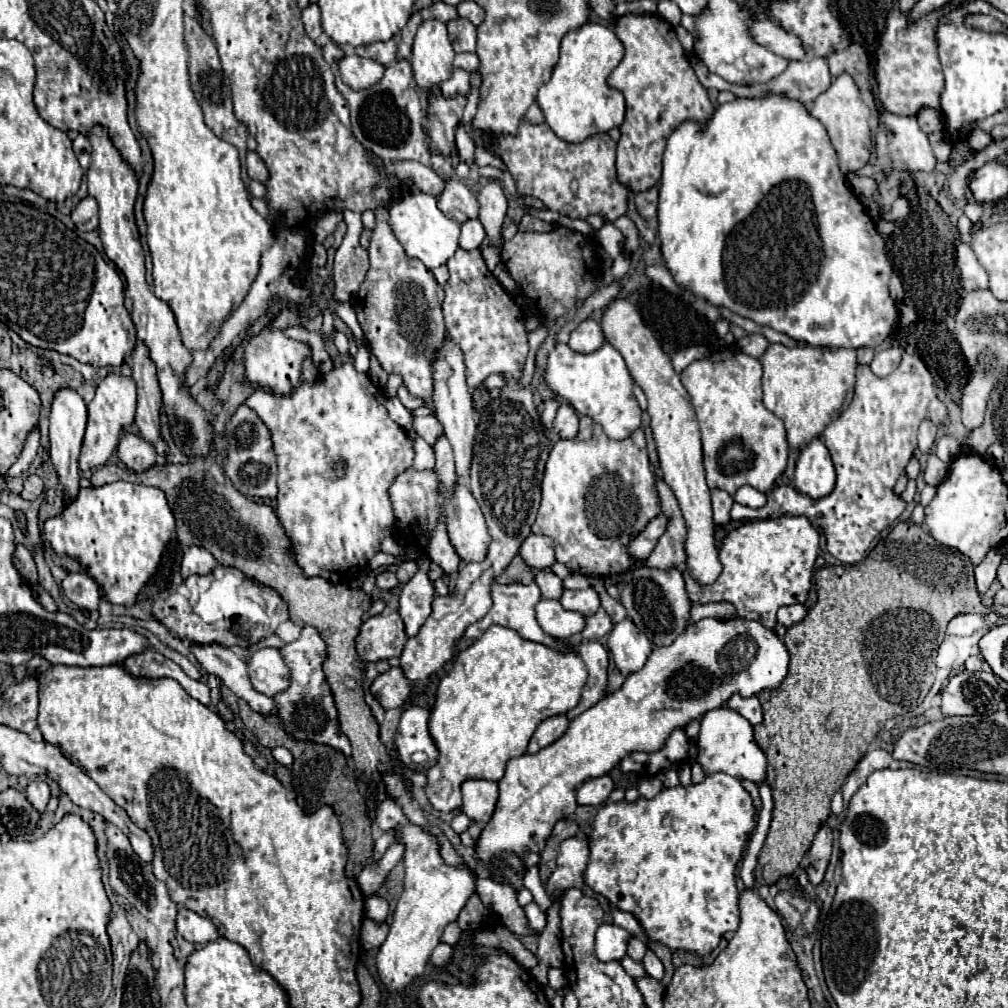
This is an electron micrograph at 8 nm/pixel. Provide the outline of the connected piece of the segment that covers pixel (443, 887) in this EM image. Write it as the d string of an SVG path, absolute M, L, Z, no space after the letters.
M378 792L378 796L382 798L382 802L373 813L372 838L375 842L383 833L390 830L396 834L396 842L404 844L406 878L404 878L404 892L398 900L394 920L390 924L390 934L386 942L380 946L376 966L388 990L400 992L416 976L424 972L430 952L440 942L442 930L450 922L456 922L458 914L462 912L470 896L476 894L476 872L468 864L450 866L442 862L442 854L438 850L440 846L438 838L434 838L434 834L426 834L422 826L414 826L406 818L406 814L402 814L402 808L392 798L388 798L382 792Z

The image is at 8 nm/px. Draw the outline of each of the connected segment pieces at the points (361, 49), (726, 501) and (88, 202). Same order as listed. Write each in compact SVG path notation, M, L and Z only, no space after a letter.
M394 36L392 40L388 42L374 42L374 44L362 44L356 48L356 54L362 56L362 58L372 58L380 64L390 64L394 62L394 52L396 52L396 46L400 42L400 36Z
M712 490L712 510L714 510L714 522L718 526L724 526L730 522L730 508L734 500L724 490Z
M87 196L72 210L72 222L82 232L92 232L98 228L98 202Z

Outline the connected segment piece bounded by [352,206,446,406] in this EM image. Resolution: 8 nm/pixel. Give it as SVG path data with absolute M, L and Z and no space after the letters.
M374 208L376 226L370 238L370 270L362 282L358 294L352 298L358 322L362 324L372 354L380 360L382 368L388 374L400 374L404 386L426 400L432 406L432 370L430 362L434 352L446 338L444 318L442 318L442 300L444 290L436 282L434 274L410 258L402 244L394 238L388 222L388 208Z

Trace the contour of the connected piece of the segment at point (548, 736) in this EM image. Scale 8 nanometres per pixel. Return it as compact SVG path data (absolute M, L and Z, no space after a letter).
M564 714L546 718L546 720L536 728L536 732L534 732L534 736L532 736L526 752L530 752L530 754L532 754L532 752L538 752L540 748L556 742L556 740L568 730L568 726L570 726L570 720L568 720Z

